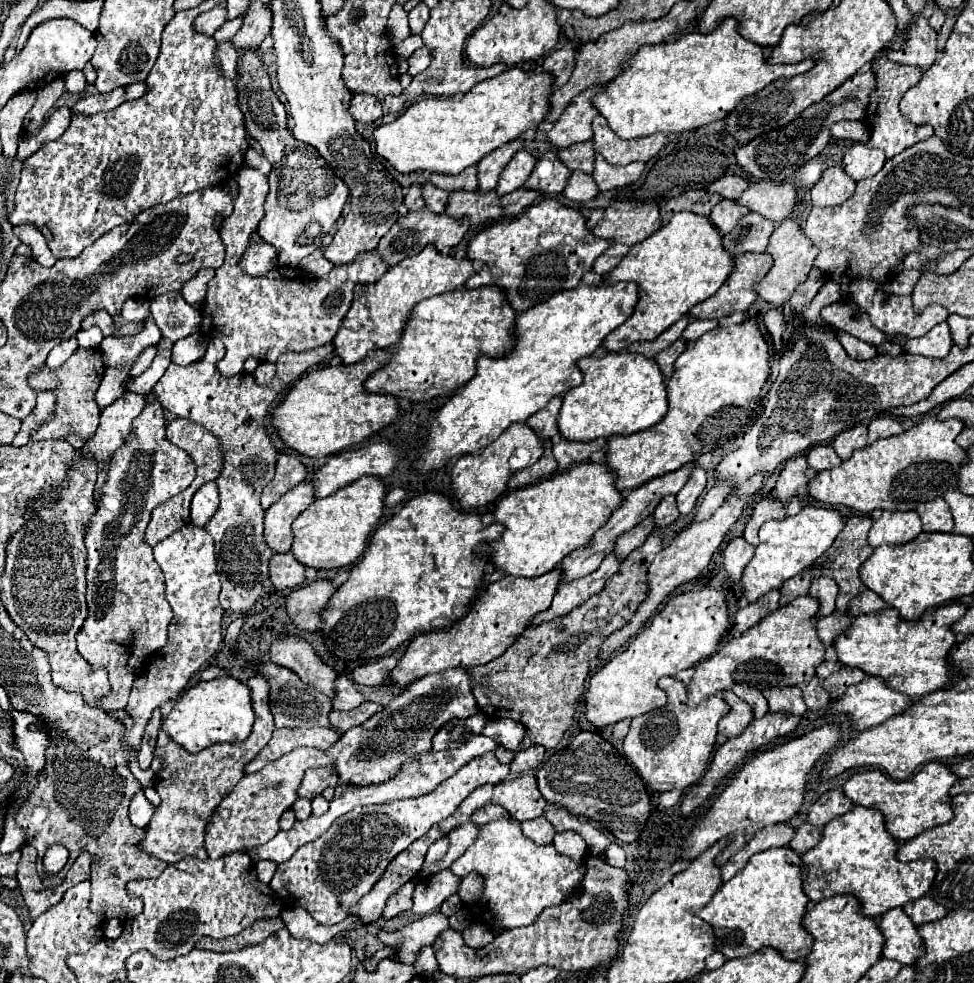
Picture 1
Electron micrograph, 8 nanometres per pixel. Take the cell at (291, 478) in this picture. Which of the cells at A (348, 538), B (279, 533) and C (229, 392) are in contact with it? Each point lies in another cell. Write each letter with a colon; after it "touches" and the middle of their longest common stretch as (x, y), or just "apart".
A: apart
B: touches (286, 492)
C: touches (262, 490)

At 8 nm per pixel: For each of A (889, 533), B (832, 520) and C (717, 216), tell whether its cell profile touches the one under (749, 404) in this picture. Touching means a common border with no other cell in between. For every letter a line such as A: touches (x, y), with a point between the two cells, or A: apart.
A: apart
B: apart
C: apart

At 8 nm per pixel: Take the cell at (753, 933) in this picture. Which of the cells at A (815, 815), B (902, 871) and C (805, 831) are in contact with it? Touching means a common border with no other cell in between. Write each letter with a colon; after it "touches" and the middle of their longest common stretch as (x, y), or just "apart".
A: apart
B: touches (803, 878)
C: touches (794, 850)

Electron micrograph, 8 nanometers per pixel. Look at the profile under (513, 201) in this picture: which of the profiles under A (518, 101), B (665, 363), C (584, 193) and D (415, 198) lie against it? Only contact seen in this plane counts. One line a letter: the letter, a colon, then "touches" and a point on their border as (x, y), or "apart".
A: apart
B: apart
C: apart
D: apart

